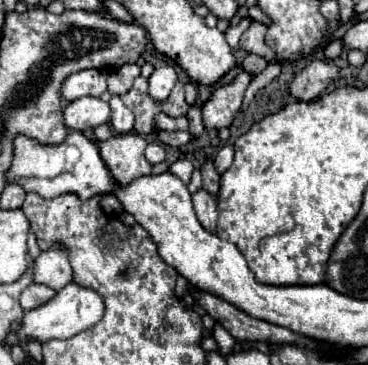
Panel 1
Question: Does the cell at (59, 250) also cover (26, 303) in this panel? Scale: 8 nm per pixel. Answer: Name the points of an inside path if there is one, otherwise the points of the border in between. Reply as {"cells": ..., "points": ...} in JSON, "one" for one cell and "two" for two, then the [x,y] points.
{"cells":"two","points":[[35,283],[45,284],[45,286],[50,286],[51,288],[53,288],[53,290],[57,291]]}

